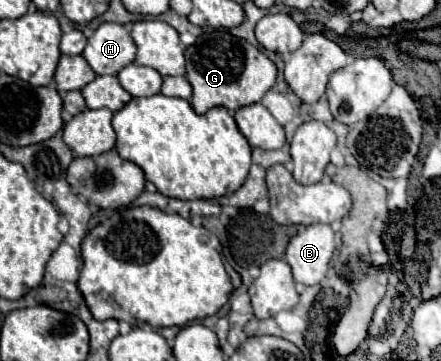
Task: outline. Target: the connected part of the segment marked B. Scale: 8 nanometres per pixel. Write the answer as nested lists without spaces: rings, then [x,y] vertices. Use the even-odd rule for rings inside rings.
[[[312,224],[298,230],[286,248],[286,262],[300,284],[320,284],[336,250],[336,236],[328,224]]]

